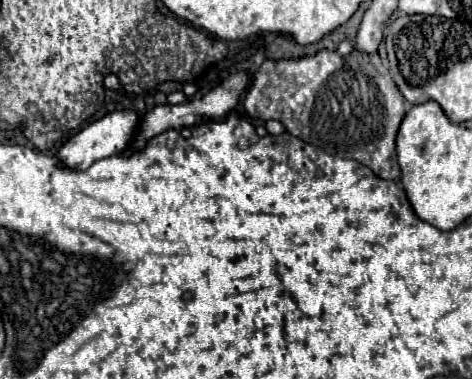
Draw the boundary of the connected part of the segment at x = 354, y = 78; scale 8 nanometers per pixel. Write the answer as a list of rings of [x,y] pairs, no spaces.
[[[323,50],[299,60],[265,60],[253,76],[253,86],[245,98],[245,110],[251,118],[283,122],[289,134],[319,146],[327,154],[357,160],[383,180],[399,180],[395,136],[405,116],[405,100],[379,54],[353,50],[343,60],[337,52]]]

